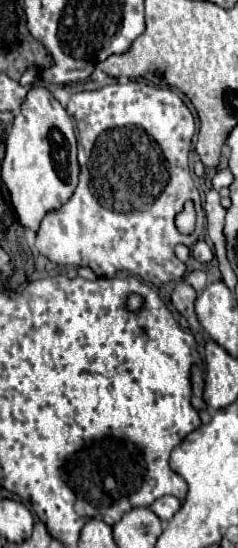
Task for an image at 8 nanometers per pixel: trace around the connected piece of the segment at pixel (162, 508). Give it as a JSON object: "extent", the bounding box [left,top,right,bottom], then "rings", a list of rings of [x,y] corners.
{"extent":[151,495,179,521],"rings":[[[165,495],[165,497],[159,497],[153,505],[151,505],[151,511],[155,511],[155,515],[159,515],[161,521],[169,521],[177,509],[179,509],[179,499],[171,497],[171,495]]]}

